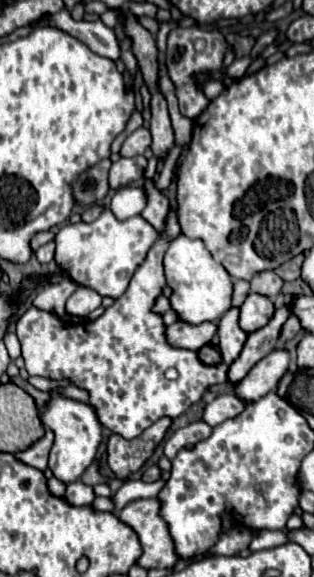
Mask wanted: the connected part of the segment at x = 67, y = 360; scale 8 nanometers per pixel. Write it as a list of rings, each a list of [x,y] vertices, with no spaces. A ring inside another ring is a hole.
[[[170,210],[164,234],[156,240],[156,244],[148,252],[144,264],[140,264],[140,268],[134,272],[128,290],[120,298],[116,298],[114,304],[110,308],[106,308],[104,314],[98,316],[96,320],[82,322],[82,324],[68,324],[68,322],[62,322],[52,312],[30,306],[16,322],[16,336],[22,346],[22,358],[24,358],[28,374],[52,378],[52,380],[68,378],[76,386],[86,388],[90,392],[90,404],[96,408],[100,422],[108,430],[112,430],[114,434],[120,434],[124,438],[140,436],[140,432],[144,432],[148,426],[152,426],[162,416],[178,418],[180,414],[184,414],[192,404],[196,404],[202,398],[206,388],[226,382],[228,366],[224,362],[216,364],[216,366],[208,366],[198,358],[196,352],[172,348],[172,344],[168,344],[168,340],[164,336],[162,316],[152,312],[152,304],[156,302],[158,296],[162,296],[162,290],[166,288],[162,258],[164,258],[164,252],[166,252],[170,240],[176,238],[178,234],[180,234],[180,226],[178,226],[176,214]],[[172,366],[180,372],[178,380],[168,380],[164,376],[166,370]]]

